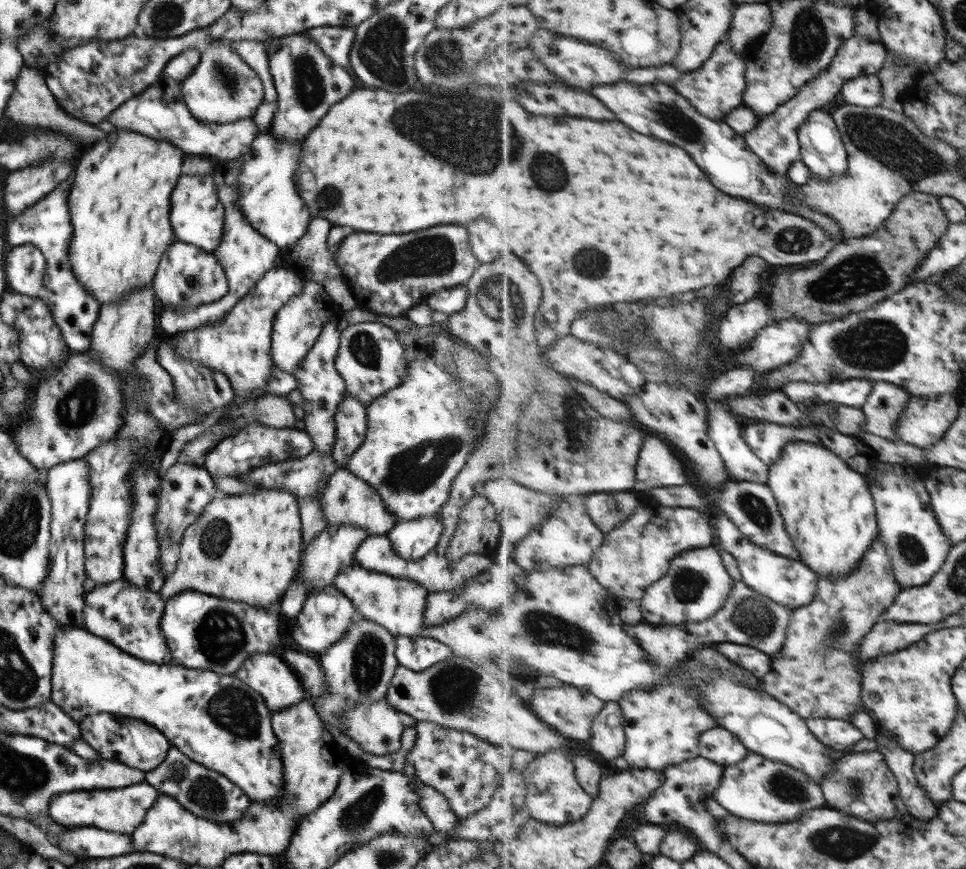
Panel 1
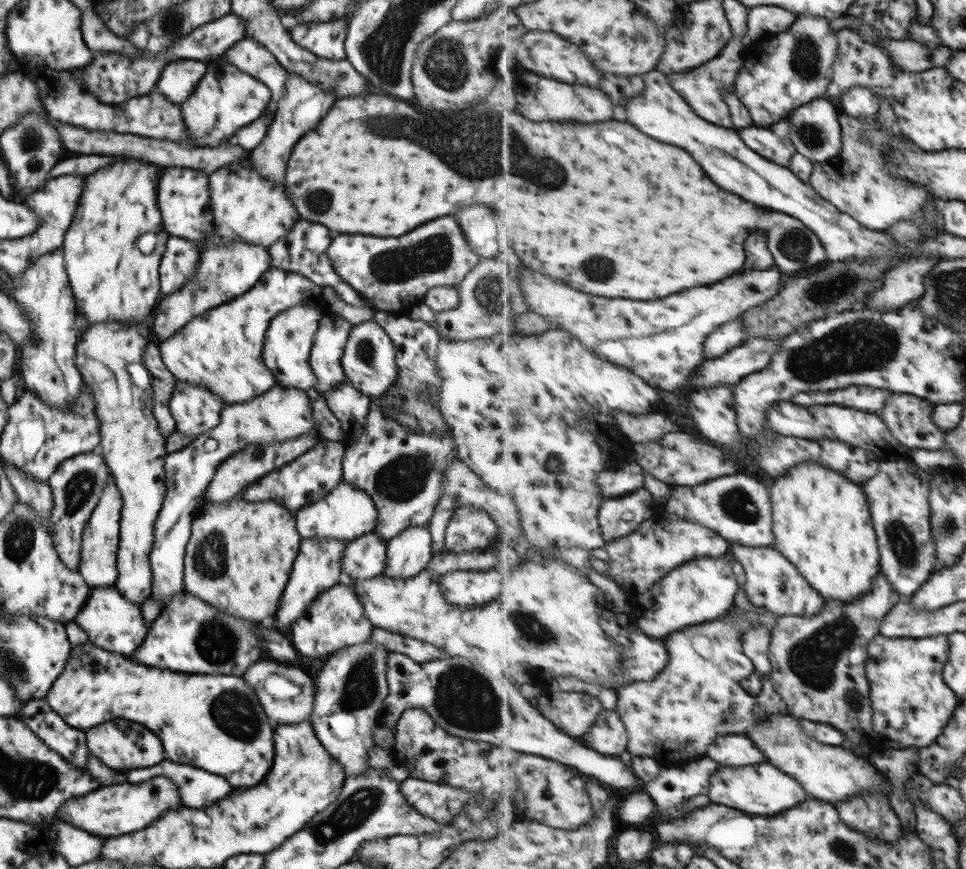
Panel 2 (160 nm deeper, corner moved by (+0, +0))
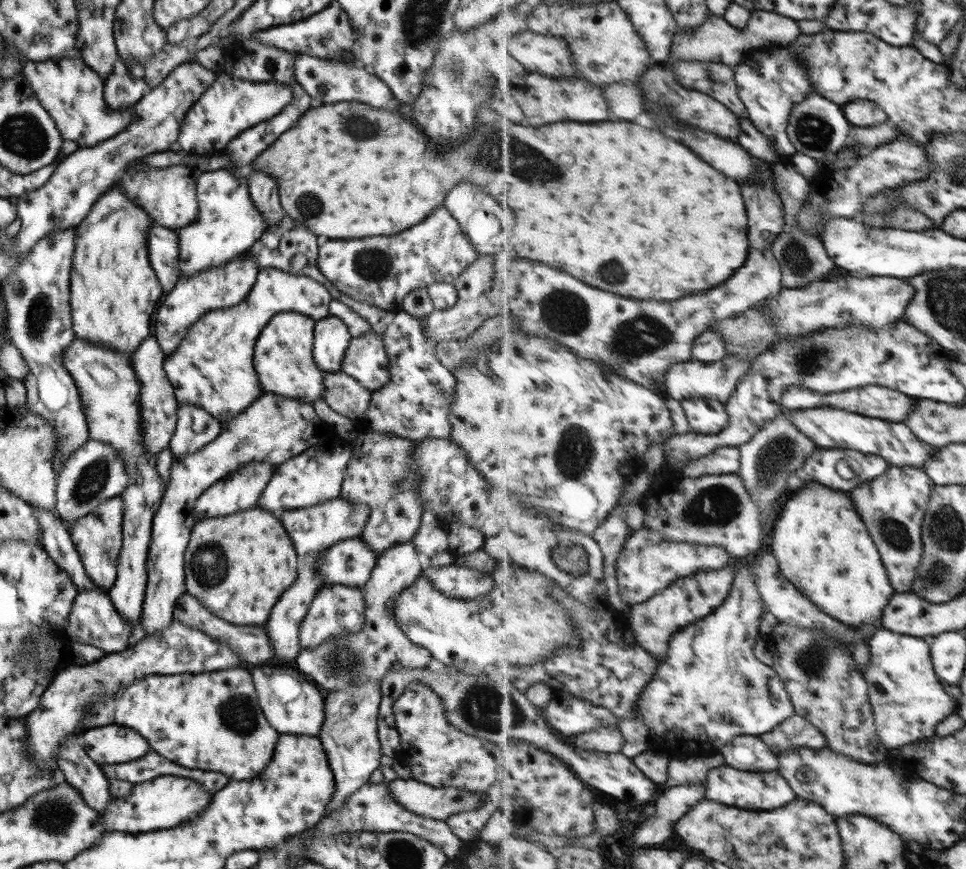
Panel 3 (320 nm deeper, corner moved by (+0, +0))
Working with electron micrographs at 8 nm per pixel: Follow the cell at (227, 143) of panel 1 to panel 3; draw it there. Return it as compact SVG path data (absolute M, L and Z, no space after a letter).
M68 56L53 57L44 61L24 61L20 74L26 79L33 89L36 99L53 119L62 140L72 140L79 147L90 147L98 142L107 140L121 132L132 120L132 106L125 110L111 110L104 101L104 82L101 76L91 71L82 59L69 58Z

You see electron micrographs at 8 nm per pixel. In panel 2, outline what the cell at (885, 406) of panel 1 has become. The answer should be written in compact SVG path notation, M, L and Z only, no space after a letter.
M892 393L885 411L879 415L879 418L889 426L892 436L895 436L901 444L912 450L939 450L945 445L945 438L948 432L943 432L935 420L933 420L933 409L936 405L929 399L919 398L914 394Z

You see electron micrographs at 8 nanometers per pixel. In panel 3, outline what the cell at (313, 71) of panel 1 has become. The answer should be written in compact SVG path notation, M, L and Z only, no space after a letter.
M252 169L247 178L247 192L250 202L261 213L267 229L278 224L285 216L282 210L279 210L277 183L269 178L269 174Z

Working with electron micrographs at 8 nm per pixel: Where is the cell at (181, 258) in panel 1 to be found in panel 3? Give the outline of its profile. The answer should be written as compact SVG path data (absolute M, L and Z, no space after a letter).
M149 223L146 234L146 251L149 266L154 270L163 292L168 293L177 282L177 235L176 231Z

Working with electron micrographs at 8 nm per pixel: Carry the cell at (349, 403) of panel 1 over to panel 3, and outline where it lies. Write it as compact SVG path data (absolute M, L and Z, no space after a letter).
M340 370L322 373L322 385L321 398L333 412L352 421L362 419L370 401L370 391Z

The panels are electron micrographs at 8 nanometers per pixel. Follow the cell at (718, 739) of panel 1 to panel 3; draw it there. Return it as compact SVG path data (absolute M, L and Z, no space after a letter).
M737 736L719 749L726 764L737 770L771 772L780 768L780 758L757 736Z

